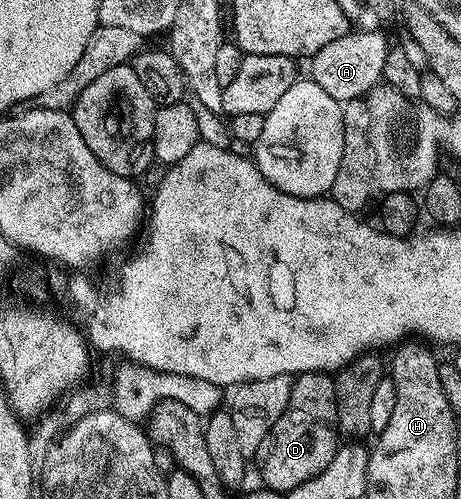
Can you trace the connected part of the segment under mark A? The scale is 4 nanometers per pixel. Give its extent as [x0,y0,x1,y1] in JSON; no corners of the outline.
[310,31,391,103]

